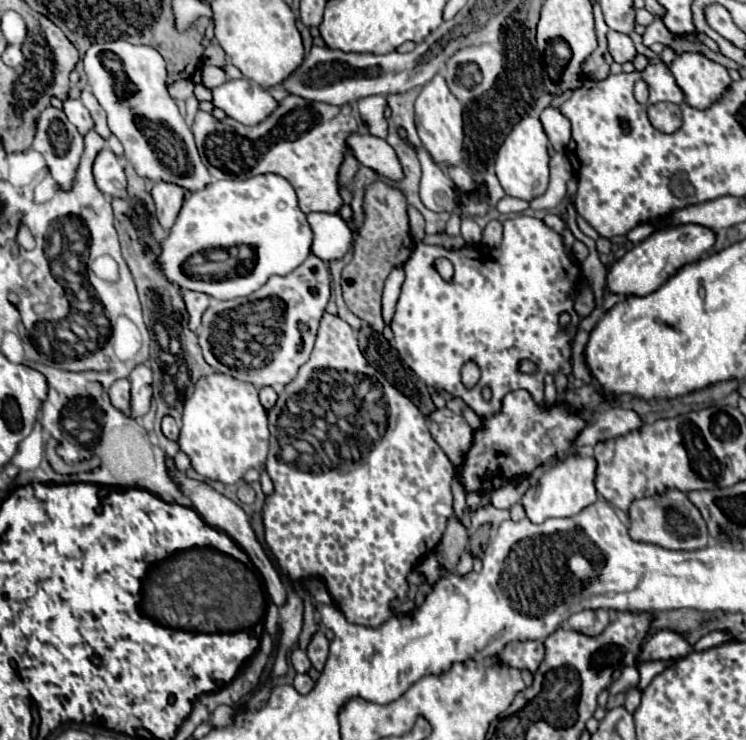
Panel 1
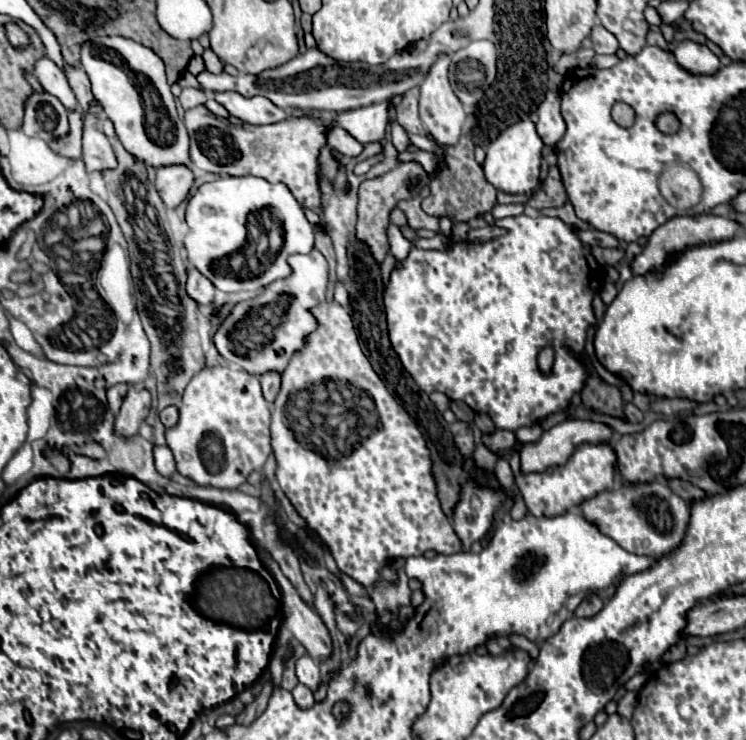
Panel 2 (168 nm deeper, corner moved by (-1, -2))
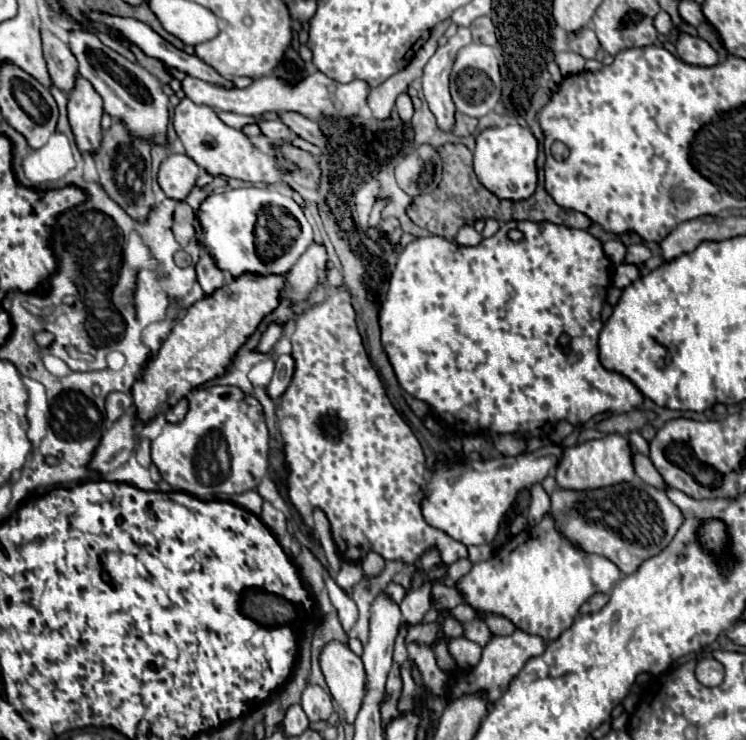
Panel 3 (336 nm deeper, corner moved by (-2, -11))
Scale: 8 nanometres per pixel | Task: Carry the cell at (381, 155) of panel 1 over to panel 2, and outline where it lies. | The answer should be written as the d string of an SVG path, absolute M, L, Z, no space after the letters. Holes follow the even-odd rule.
M331 126L327 130L327 146L331 146L333 150L337 150L337 152L349 156L349 158L357 156L363 148L347 130L343 130L339 126Z

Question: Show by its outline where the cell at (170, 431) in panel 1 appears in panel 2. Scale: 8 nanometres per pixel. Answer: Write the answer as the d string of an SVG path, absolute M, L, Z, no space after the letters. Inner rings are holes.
M167 406L165 410L161 410L161 422L165 424L165 428L171 428L175 426L179 420L179 412L175 406Z

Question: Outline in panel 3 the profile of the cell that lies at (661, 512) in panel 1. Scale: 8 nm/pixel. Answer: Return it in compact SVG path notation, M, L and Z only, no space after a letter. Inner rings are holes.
M640 477L594 491L578 493L556 489L550 499L550 513L554 515L560 531L564 531L564 537L580 543L584 551L612 559L624 575L636 571L644 559L658 555L672 541L680 523L684 521L682 511L668 499L668 495L644 483Z

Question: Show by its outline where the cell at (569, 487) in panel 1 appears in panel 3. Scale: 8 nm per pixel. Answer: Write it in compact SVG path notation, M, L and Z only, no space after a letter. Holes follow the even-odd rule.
M610 433L602 439L586 441L576 447L568 447L564 451L562 461L556 467L556 483L560 489L570 489L570 491L588 491L588 489L600 489L600 487L610 487L616 483L630 481L634 477L634 467L630 459L630 445L628 439Z

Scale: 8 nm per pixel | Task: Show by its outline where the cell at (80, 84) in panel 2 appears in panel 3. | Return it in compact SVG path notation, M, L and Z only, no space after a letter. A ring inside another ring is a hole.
M46 29L42 31L42 43L44 43L44 57L48 63L48 73L54 85L68 95L76 87L76 75L78 75L76 57L72 55L66 43L62 43L56 35L52 35Z

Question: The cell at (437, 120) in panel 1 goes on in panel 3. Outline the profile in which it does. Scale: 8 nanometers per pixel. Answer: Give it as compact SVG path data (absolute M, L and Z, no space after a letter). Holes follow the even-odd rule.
M460 27L454 37L448 39L446 45L438 47L438 51L430 57L430 61L424 67L422 75L422 89L424 89L424 99L436 117L436 125L444 133L452 133L456 125L456 107L452 103L448 85L450 85L450 69L456 59L458 49L468 45L472 41L470 29Z

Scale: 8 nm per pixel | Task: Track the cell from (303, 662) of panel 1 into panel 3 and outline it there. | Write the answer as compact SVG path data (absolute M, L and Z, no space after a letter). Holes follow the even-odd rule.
M308 683L302 693L302 707L310 721L328 719L332 713L332 699L320 685Z

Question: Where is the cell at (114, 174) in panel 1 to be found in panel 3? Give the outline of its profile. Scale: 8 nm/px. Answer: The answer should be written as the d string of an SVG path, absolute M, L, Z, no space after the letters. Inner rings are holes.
M76 77L76 87L68 95L68 119L76 137L76 145L80 153L94 155L100 149L102 143L102 99L94 91L94 87L82 79Z

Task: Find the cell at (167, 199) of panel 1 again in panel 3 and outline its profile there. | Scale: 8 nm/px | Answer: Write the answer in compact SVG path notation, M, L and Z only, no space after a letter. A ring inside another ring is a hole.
M174 153L160 165L158 183L168 199L184 201L196 185L198 171L200 167L188 155Z

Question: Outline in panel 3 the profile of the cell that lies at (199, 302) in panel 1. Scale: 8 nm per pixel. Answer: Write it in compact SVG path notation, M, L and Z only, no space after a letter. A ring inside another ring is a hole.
M204 253L196 263L196 273L198 283L204 289L204 295L212 295L226 283L226 275L222 271L216 271L216 267L212 267L212 259L208 259L208 253Z

